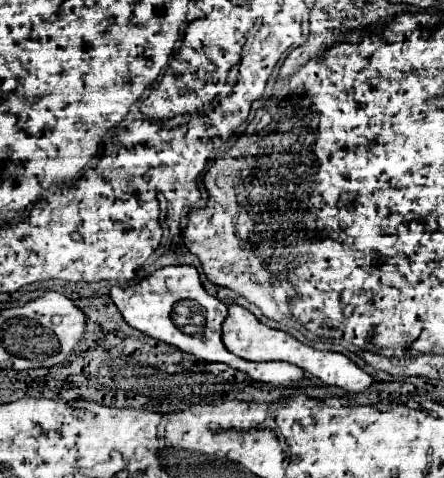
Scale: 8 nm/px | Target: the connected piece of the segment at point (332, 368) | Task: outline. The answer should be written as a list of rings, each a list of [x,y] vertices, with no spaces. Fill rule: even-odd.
[[[237,303],[229,305],[229,315],[227,315],[225,327],[223,327],[223,343],[233,355],[237,355],[241,359],[293,363],[293,365],[301,367],[305,373],[321,379],[323,383],[341,387],[349,393],[361,393],[373,385],[373,377],[369,373],[365,373],[361,367],[357,367],[349,357],[345,357],[341,353],[333,353],[333,351],[317,351],[313,347],[307,347],[301,341],[297,341],[295,337],[291,337],[289,333],[263,325],[249,309],[245,309]]]

